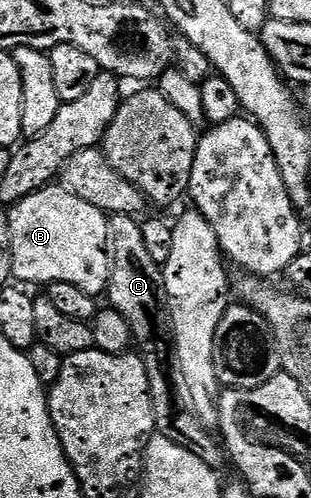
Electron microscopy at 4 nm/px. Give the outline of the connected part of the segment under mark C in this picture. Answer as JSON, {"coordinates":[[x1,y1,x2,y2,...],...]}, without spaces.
{"coordinates":[[134,215,111,216,111,277,105,293,110,307,116,308,129,322,134,347,145,362,145,374,149,374,149,398,153,402,155,431,169,442,177,442,179,448,189,450,211,469,222,469,225,452,220,441,191,411,185,399,183,381,179,378,179,365,173,355,171,318,167,311,167,291,160,264,153,262,141,234,141,223]]}

